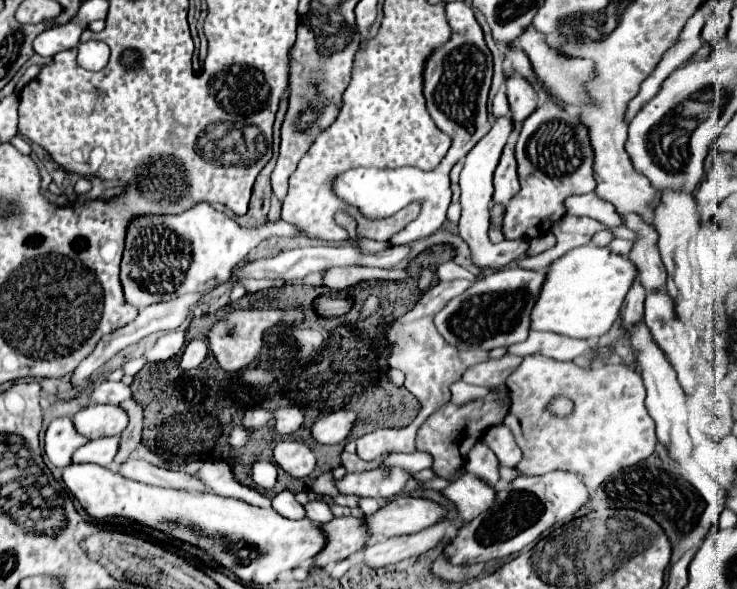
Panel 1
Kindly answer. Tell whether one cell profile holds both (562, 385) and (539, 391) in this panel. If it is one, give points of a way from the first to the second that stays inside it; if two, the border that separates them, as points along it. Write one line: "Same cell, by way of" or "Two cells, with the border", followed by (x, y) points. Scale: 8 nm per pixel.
Same cell, by way of (552, 385)

